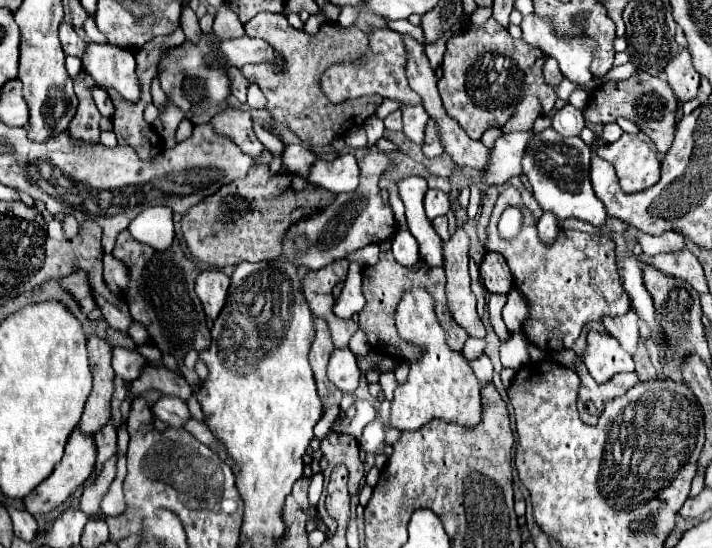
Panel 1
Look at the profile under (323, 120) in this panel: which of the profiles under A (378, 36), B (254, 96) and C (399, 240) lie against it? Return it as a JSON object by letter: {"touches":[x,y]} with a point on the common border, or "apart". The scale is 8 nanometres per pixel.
{"A":{"touches":[340,62]},"B":{"touches":[261,90]},"C":"apart"}

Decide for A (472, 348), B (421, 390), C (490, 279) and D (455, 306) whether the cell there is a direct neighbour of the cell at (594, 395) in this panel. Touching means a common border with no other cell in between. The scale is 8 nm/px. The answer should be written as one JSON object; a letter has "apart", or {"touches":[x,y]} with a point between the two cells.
{"A":"apart","B":"apart","C":"apart","D":"apart"}

